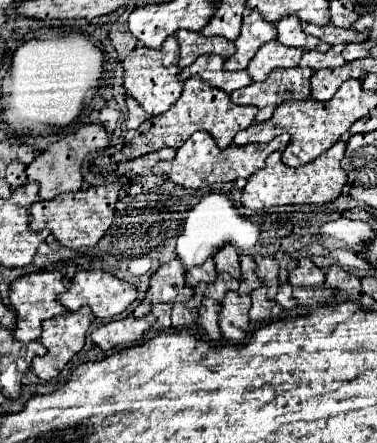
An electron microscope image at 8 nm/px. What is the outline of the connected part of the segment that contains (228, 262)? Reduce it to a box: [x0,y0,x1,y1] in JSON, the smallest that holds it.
[213,247,241,279]

